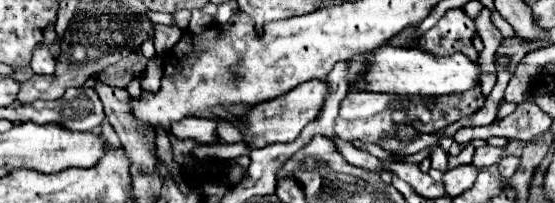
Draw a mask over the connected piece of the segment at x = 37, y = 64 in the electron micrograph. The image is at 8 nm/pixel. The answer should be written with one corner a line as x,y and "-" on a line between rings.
55,28
47,30
43,44
33,54
33,60
31,60
33,74
53,74
55,72
55,60
49,54
49,44
53,42
53,38
55,38

